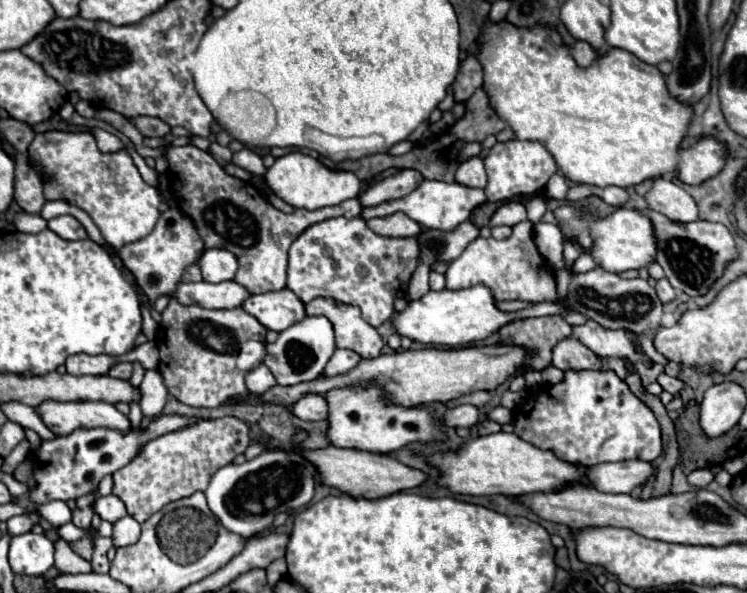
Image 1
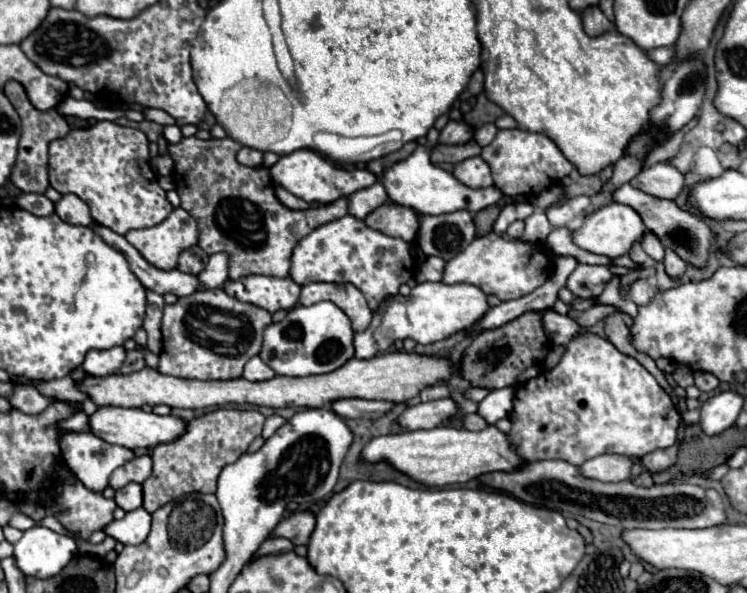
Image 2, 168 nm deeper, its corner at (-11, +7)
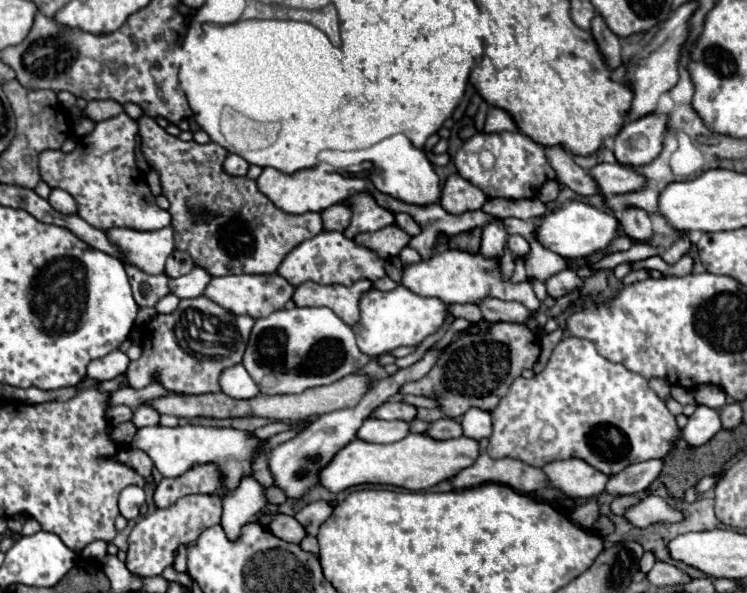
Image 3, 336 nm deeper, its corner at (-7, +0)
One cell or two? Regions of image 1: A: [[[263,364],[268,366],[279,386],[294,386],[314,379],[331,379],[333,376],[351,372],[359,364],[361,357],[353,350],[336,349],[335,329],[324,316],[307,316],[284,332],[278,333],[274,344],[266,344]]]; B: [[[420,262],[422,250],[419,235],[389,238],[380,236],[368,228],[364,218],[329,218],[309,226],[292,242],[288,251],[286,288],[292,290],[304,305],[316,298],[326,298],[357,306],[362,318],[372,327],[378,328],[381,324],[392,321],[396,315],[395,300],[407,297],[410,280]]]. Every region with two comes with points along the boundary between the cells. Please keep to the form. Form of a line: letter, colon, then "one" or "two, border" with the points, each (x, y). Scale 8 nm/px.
A: two, border (336, 349), (317, 376), (318, 378)
B: one

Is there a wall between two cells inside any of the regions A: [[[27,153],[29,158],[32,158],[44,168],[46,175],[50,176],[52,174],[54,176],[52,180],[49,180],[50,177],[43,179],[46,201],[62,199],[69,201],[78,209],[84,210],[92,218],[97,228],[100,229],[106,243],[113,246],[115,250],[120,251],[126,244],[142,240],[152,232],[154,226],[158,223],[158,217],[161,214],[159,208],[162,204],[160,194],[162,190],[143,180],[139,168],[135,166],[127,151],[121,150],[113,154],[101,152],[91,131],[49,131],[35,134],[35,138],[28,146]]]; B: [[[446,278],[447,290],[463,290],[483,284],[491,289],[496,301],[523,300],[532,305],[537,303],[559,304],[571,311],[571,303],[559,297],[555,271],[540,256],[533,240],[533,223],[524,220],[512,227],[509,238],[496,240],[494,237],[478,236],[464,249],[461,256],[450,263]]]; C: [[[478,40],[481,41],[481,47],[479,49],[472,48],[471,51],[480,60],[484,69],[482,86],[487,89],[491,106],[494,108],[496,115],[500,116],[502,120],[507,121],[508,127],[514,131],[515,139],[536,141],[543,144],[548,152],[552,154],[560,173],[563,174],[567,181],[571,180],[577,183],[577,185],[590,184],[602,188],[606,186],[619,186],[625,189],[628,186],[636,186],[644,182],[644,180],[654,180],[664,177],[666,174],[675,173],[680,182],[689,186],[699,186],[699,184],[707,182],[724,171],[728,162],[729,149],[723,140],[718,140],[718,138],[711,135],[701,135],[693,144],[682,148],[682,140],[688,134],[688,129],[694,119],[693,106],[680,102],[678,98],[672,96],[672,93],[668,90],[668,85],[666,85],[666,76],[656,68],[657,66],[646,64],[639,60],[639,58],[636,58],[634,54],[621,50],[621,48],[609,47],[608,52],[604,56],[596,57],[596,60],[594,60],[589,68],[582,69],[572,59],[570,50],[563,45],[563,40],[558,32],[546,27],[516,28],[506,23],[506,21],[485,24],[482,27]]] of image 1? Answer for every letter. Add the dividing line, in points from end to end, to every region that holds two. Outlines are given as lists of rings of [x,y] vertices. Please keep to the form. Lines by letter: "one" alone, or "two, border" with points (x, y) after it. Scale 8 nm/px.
A: one
B: one
C: one

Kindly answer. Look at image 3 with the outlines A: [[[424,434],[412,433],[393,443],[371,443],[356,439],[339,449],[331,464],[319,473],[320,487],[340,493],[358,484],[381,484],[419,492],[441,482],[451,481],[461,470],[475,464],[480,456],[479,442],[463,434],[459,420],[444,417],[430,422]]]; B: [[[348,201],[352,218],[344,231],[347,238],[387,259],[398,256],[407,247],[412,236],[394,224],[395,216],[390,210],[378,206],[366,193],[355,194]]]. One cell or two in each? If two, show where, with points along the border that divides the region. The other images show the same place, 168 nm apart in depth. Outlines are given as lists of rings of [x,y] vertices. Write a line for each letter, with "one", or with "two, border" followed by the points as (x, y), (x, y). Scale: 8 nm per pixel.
A: two, border (423, 434), (435, 439), (446, 439), (464, 435)
B: two, border (393, 224), (390, 223), (375, 231), (362, 231), (354, 238)

